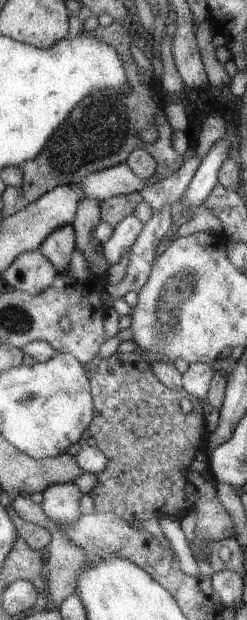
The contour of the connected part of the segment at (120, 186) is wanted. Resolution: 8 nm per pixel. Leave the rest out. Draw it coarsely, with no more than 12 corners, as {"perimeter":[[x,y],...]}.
{"perimeter":[[124,162],[88,174],[79,185],[102,203],[141,192],[159,179],[140,179]]}

